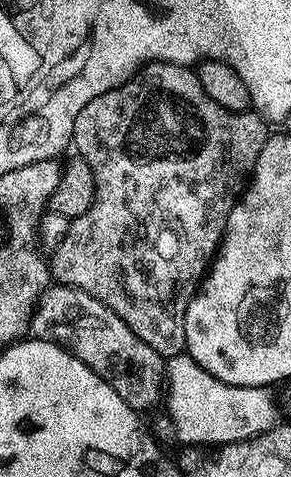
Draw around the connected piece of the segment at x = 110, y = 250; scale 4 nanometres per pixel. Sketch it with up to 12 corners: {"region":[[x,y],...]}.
{"region":[[191,66],[76,115],[49,254],[163,359],[268,136]]}

